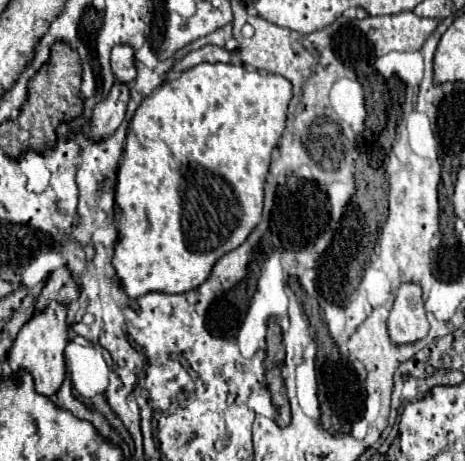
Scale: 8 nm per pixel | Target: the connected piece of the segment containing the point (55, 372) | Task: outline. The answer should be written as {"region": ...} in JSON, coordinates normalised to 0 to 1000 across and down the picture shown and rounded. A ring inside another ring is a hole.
{"region":[[[108,657],[95,679],[73,683],[39,722],[30,748],[17,761],[17,787],[26,796],[26,813],[43,805],[65,805],[65,813],[77,826],[77,848],[86,857],[112,861],[133,826],[138,826],[138,753],[146,744],[146,718],[142,718],[142,666],[129,657]]]}

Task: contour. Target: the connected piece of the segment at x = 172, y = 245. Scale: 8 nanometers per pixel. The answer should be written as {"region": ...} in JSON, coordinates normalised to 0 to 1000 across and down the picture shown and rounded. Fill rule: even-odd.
{"region":[[[503,115],[495,137],[430,137],[396,154],[297,228],[271,289],[245,414],[258,518],[241,570],[280,649],[323,631],[396,636],[422,627],[447,605],[465,566],[516,536],[551,497],[563,475],[572,375],[585,328],[615,280],[624,215],[628,180],[619,171],[527,141]]]}

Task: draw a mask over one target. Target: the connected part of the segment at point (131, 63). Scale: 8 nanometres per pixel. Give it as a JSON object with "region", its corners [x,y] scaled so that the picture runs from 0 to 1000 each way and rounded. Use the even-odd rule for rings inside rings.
{"region":[[[249,98],[241,106],[241,154],[249,163],[249,176],[284,180],[292,171],[292,132],[288,132],[288,106],[280,98]]]}

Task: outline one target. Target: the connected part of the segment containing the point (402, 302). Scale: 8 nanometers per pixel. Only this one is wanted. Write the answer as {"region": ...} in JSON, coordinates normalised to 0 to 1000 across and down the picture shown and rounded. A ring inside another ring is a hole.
{"region":[[[873,614],[860,623],[834,688],[834,722],[852,748],[895,744],[920,727],[920,696],[899,618]]]}

